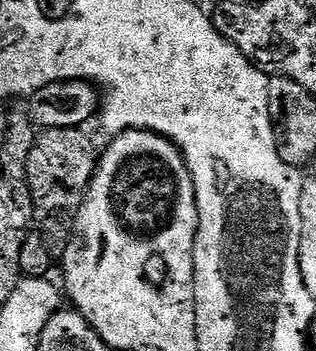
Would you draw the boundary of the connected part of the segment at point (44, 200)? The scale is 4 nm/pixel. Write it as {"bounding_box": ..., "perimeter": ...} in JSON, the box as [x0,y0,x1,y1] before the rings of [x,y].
{"bounding_box":[28,127,98,210],"perimeter":[[[49,127],[44,134],[33,140],[28,156],[28,186],[37,210],[80,208],[88,194],[88,185],[96,174],[98,145],[84,134],[80,127],[58,129]]]}

